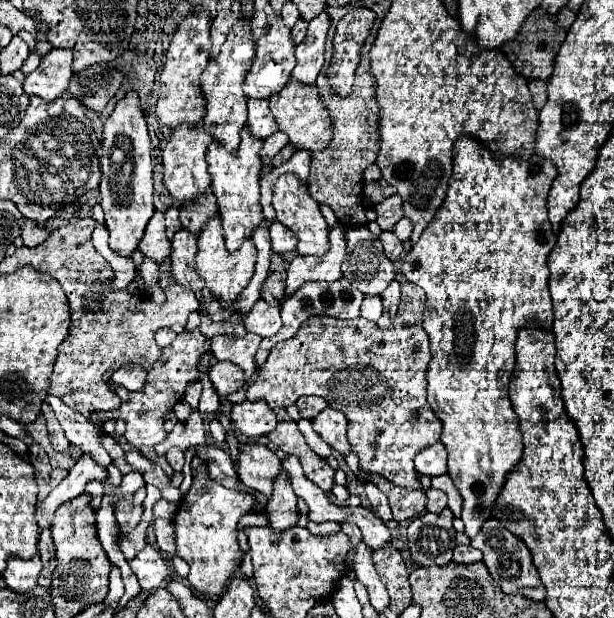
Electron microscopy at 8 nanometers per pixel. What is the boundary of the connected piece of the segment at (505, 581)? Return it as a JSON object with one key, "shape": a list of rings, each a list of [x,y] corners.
{"shape":[[[495,518],[485,520],[479,534],[475,538],[471,538],[471,546],[479,548],[483,552],[483,562],[485,562],[489,574],[495,578],[495,582],[501,586],[501,590],[505,594],[521,594],[531,600],[545,598],[545,586],[541,584],[537,568],[531,560],[529,548],[523,544],[523,540],[519,540],[517,536],[507,532],[499,520],[495,520]]]}

